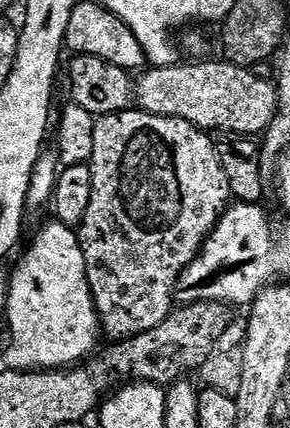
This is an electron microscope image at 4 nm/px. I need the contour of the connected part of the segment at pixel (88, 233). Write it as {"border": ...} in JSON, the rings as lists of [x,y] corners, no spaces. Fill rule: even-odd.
{"border":[[[127,109],[118,111],[114,115],[103,115],[96,122],[96,145],[88,164],[92,173],[92,201],[88,205],[88,213],[80,225],[80,242],[82,251],[86,254],[86,265],[92,290],[100,304],[101,314],[104,316],[104,323],[110,326],[110,331],[115,340],[129,339],[132,335],[139,335],[145,331],[156,329],[156,325],[163,323],[176,307],[176,288],[186,267],[192,265],[192,261],[202,251],[206,239],[214,232],[218,222],[227,207],[231,206],[232,196],[228,183],[228,173],[224,173],[222,158],[218,152],[216,143],[213,143],[211,136],[199,127],[194,127],[183,119],[173,119],[163,115],[153,115],[141,109]]]}

